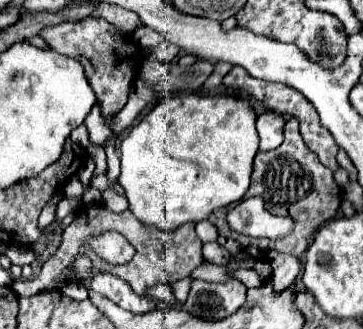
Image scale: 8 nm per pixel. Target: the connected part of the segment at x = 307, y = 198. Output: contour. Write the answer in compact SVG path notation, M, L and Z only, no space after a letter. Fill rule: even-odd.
M290 118L284 128L284 142L268 152L258 152L254 158L254 172L252 172L252 184L248 188L248 194L258 194L258 196L276 196L276 210L284 210L284 216L290 216L296 220L292 236L280 238L280 240L268 240L268 238L252 238L252 236L242 236L238 232L226 230L226 224L220 222L220 214L214 212L210 222L218 228L220 236L234 238L242 250L258 260L272 260L280 252L294 254L296 258L302 258L302 254L308 248L308 242L312 234L320 228L320 224L328 222L330 218L336 216L338 206L340 206L340 188L334 182L334 172L320 164L318 156L308 150L304 144L300 132L298 132L298 120Z

